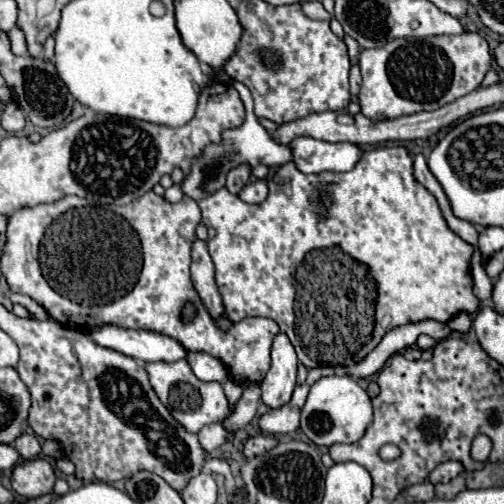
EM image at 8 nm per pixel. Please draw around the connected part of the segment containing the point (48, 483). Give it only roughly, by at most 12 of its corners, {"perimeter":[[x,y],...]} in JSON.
{"perimeter":[[46,459],[12,471],[12,489],[24,499],[52,493],[56,475]]}

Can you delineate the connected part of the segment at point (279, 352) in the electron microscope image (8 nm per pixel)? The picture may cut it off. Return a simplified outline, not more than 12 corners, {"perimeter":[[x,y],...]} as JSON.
{"perimeter":[[280,331],[262,381],[262,401],[282,407],[296,385],[296,351]]}

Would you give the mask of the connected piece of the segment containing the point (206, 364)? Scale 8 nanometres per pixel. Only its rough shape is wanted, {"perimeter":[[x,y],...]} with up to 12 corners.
{"perimeter":[[188,353],[194,375],[202,381],[224,381],[228,369],[208,353]]}

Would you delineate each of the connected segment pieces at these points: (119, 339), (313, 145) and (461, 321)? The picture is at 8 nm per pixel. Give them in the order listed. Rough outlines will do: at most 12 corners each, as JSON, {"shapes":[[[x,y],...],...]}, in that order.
{"shapes":[[[100,327],[88,337],[102,347],[152,361],[186,357],[180,343],[154,331]],[[296,137],[290,147],[304,173],[350,171],[354,143]],[[460,313],[448,321],[448,327],[458,333],[468,333],[470,317]]]}

